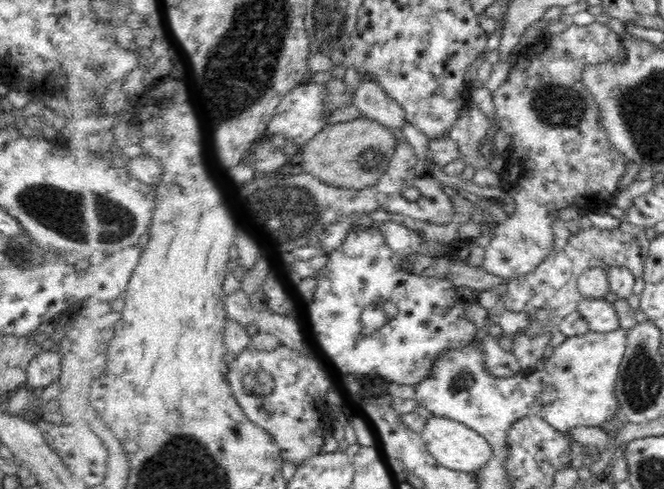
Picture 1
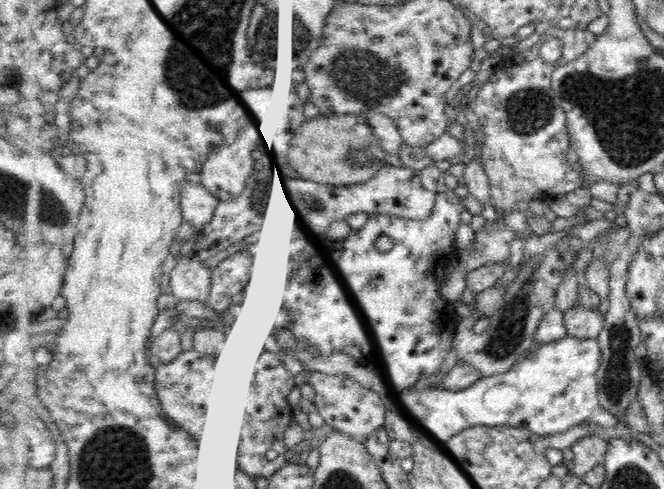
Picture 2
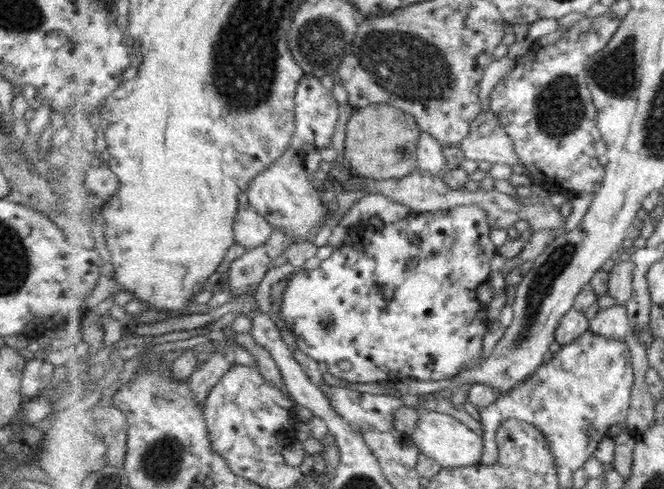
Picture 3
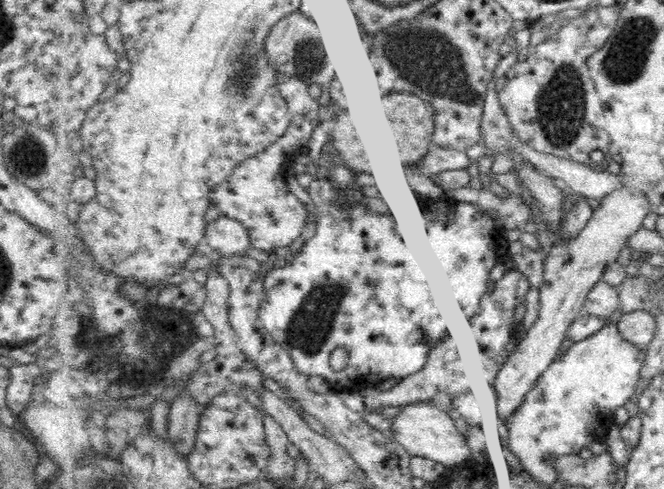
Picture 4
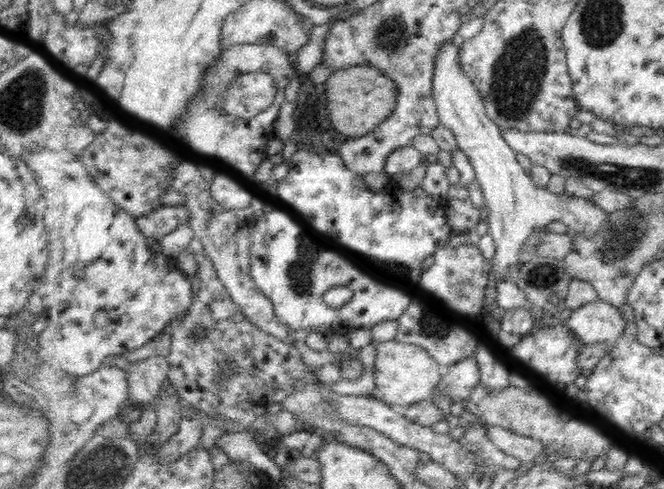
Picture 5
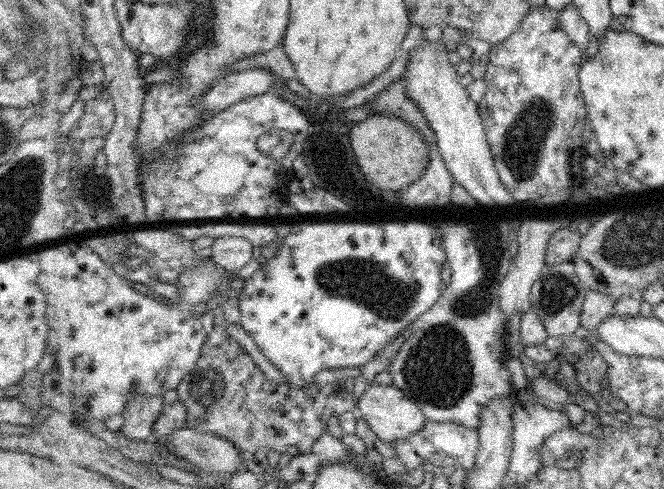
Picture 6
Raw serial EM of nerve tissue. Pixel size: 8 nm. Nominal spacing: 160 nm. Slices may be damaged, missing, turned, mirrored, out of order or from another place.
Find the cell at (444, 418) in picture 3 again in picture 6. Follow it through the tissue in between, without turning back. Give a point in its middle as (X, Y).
(391, 415)

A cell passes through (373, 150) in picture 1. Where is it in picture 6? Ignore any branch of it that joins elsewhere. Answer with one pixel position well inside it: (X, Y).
(392, 151)

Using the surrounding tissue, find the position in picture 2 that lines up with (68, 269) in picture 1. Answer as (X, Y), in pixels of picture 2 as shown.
(0, 269)

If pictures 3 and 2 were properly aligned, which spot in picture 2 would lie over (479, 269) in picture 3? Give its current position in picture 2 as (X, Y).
(452, 274)

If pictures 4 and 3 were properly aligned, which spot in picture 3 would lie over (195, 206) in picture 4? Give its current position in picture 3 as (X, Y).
(222, 204)

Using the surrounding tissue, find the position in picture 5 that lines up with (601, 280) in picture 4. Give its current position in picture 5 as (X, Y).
(551, 262)

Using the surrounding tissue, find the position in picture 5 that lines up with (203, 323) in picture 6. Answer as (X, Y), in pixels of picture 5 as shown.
(198, 273)

